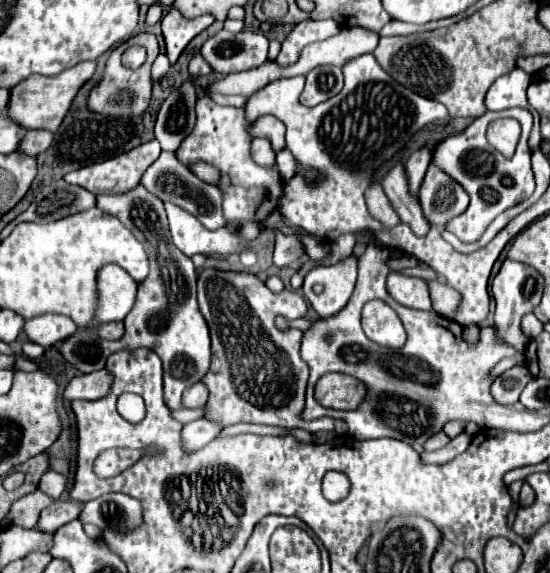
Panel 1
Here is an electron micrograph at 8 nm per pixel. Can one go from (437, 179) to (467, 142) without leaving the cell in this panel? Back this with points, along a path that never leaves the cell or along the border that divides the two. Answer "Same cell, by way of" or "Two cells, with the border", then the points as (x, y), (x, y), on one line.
Two cells, with the border (431, 162), (434, 162), (445, 172), (448, 172), (448, 175), (451, 175), (462, 187), (465, 187), (470, 196), (469, 204)

